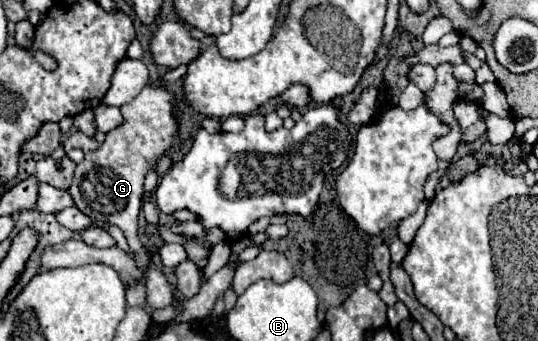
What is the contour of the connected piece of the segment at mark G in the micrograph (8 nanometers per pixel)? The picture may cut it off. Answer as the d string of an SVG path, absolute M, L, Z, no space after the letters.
M145 86L137 98L121 106L125 124L107 132L105 142L99 150L87 152L85 160L77 164L75 178L69 188L75 206L89 216L93 222L109 222L123 230L133 258L137 264L145 264L145 286L147 286L147 306L149 308L167 308L173 302L171 284L165 280L161 270L153 260L145 260L145 248L139 242L137 234L137 216L143 200L143 180L149 168L155 166L157 158L165 154L177 138L177 122L173 118L173 96L163 86L153 88Z

